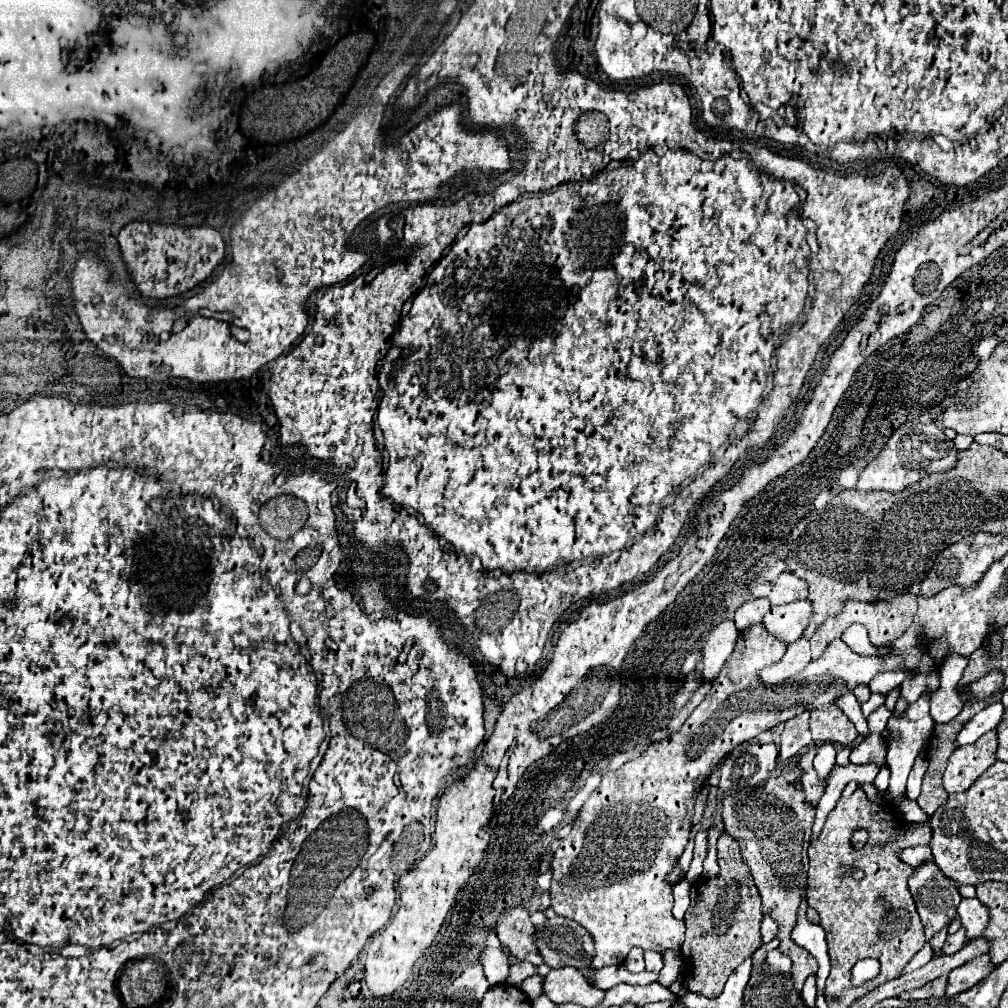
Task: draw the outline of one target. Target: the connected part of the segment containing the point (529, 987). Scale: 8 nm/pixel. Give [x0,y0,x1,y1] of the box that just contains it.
[520,977,544,999]

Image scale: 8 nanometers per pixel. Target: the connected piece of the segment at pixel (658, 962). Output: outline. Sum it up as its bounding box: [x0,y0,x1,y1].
[644,951,663,972]

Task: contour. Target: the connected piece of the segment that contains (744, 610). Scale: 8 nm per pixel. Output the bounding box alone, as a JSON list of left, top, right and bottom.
[734,599,770,631]

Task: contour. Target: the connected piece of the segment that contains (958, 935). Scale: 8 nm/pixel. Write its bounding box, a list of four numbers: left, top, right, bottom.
[944,927,968,955]

